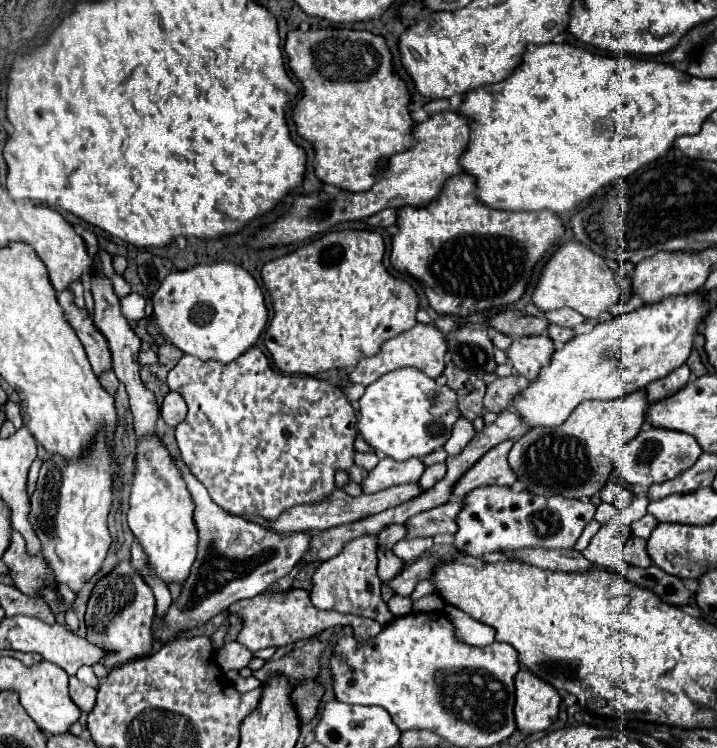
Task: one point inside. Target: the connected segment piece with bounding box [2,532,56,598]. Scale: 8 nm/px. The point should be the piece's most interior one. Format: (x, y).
(30, 573)

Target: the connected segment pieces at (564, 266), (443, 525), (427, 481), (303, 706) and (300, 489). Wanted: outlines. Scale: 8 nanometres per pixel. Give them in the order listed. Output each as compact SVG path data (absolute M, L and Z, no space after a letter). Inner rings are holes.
M566 240L554 250L550 260L544 264L542 274L532 292L532 302L542 312L572 308L580 312L584 318L598 318L600 312L610 310L628 290L628 280L624 280L624 290L622 290L614 276L616 274L606 266L602 256L594 256L594 252L582 248L582 244L578 244L576 240Z
M446 502L432 510L420 512L412 516L408 524L406 538L420 538L420 536L434 536L434 534L456 534L458 524L456 516L464 508L464 502Z
M432 464L432 466L428 466L424 470L424 474L422 474L422 478L420 478L418 484L424 490L430 490L436 482L440 482L444 478L444 474L446 474L446 464Z
M308 680L298 684L292 690L292 702L296 704L296 710L300 714L300 722L308 722L310 718L314 718L318 704L322 698L322 686L316 680Z
M252 346L250 350L246 350L242 356L238 356L234 362L222 364L216 360L210 362L202 362L196 356L182 356L178 360L178 364L168 372L168 386L170 390L178 392L186 406L188 406L188 416L184 418L184 422L180 422L176 426L176 442L180 448L180 458L182 462L190 468L190 472L206 486L210 498L226 512L230 514L260 514L266 520L274 520L276 516L282 514L282 510L296 506L296 504L316 504L320 500L324 500L332 490L334 490L334 472L338 468L348 470L354 462L354 438L356 438L356 410L352 408L352 404L348 402L348 398L344 396L344 392L338 386L332 386L326 380L318 380L318 378L310 378L310 376L286 376L278 370L272 368L272 364L266 360L264 352L258 346Z

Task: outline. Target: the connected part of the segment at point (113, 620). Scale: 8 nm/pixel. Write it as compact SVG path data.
M126 560L118 562L110 574L102 576L96 582L86 608L86 628L88 628L86 638L92 644L102 644L110 652L110 656L104 662L108 670L112 670L116 664L128 662L136 656L144 656L150 652L154 610L156 600L150 586Z

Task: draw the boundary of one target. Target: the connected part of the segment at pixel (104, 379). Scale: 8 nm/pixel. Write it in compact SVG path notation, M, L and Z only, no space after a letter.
M106 370L106 372L102 372L100 376L98 376L98 380L100 380L100 384L102 384L102 388L106 390L106 392L110 392L112 396L116 394L116 390L118 390L118 378L112 370Z

